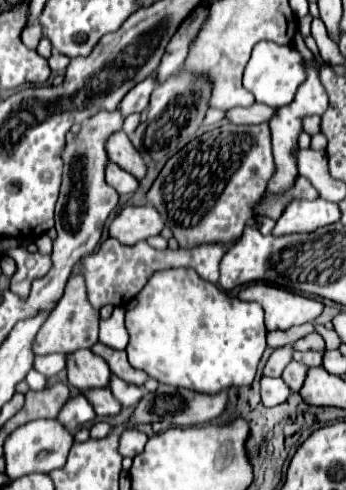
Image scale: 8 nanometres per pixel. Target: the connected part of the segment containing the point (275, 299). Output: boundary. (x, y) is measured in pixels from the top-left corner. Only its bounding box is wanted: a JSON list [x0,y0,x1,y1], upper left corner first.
[239,284,323,332]

